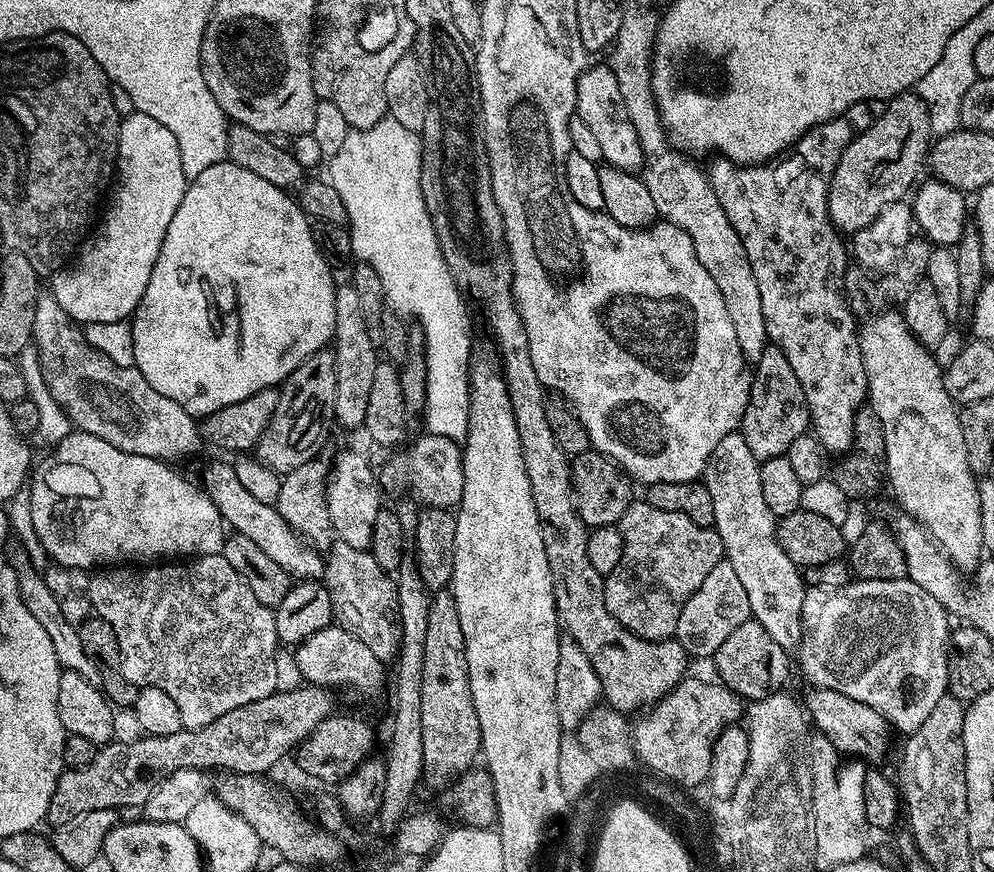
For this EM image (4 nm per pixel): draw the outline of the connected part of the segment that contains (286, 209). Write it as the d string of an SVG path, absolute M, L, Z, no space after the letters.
M225 162L210 166L210 170L202 170L202 174L189 183L182 206L178 206L174 218L170 218L170 230L166 230L158 262L154 262L150 282L130 320L134 334L134 367L140 371L142 378L146 378L146 382L150 382L150 386L154 386L154 390L158 390L158 394L174 398L174 402L178 402L178 406L185 408L191 416L203 418L234 402L242 402L242 398L250 398L250 394L258 390L279 385L310 354L333 343L336 334L334 298L338 280L332 277L333 265L316 243L309 217L299 203L288 196L291 195L285 189L266 182L266 178L258 178L258 174L242 170L242 166Z

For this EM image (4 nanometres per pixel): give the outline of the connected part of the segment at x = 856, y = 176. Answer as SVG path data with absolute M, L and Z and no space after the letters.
M909 90L900 92L887 101L877 120L869 128L853 136L852 141L844 148L842 158L836 164L832 184L828 188L828 213L836 231L851 234L862 230L862 226L870 226L870 222L874 222L874 218L878 218L878 214L886 210L886 206L904 200L913 191L917 183L916 175L919 174L920 167L925 167L933 143L930 110L921 96Z

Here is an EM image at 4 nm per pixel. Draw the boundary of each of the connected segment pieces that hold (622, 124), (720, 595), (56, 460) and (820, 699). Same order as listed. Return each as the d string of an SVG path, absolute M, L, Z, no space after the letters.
M607 63L595 64L585 68L584 73L576 79L575 115L582 122L586 122L586 126L590 126L590 130L597 138L598 146L602 149L605 165L639 173L644 166L644 154L638 130L634 130L630 114L626 114L626 102L622 99L618 78L614 78L614 70Z
M721 562L706 574L702 586L690 594L686 606L682 606L682 614L678 614L675 641L687 650L689 657L708 656L715 657L718 646L726 642L726 637L733 630L738 630L742 622L750 619L750 598L746 598L746 590L738 574L734 574L734 566Z
M79 430L69 431L69 436L45 458L35 465L30 476L30 487L27 489L30 502L30 523L40 539L40 544L53 556L55 563L62 568L83 568L96 570L101 566L116 566L121 562L172 562L177 558L195 558L198 556L218 556L223 553L226 539L226 525L220 516L218 506L208 497L199 483L191 484L184 476L175 472L171 463L146 458L138 454L130 454L110 446L110 442L102 442L102 438L91 436Z
M818 688L807 689L808 697L802 700L803 707L816 719L816 724L822 736L833 742L834 747L841 753L849 752L852 756L865 756L868 762L880 762L888 752L888 719L874 706L866 706L866 702L854 702L854 698L846 698L846 694L838 694L838 690Z

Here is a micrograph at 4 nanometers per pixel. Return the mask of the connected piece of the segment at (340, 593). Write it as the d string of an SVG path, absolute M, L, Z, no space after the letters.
M333 543L326 552L322 583L330 594L335 623L354 634L354 638L366 642L374 658L382 662L395 661L400 650L396 581L385 568L378 566L371 551Z

